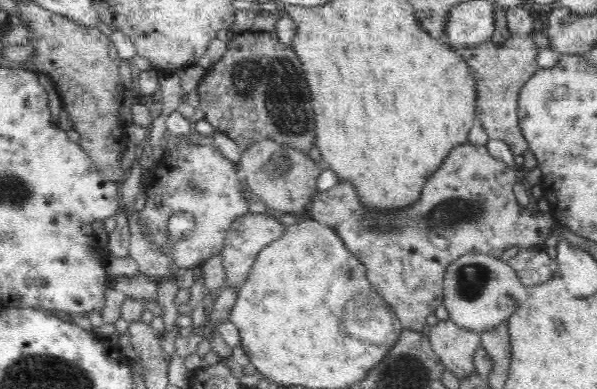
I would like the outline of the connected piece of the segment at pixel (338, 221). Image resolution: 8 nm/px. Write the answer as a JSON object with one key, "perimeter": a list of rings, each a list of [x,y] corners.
{"perimeter":[[[467,142],[450,150],[450,153],[446,155],[442,166],[434,173],[434,175],[432,175],[432,177],[430,177],[430,179],[428,179],[428,183],[424,185],[424,189],[422,189],[422,197],[420,197],[420,201],[418,201],[414,207],[408,207],[408,209],[402,209],[402,211],[392,211],[392,213],[382,213],[382,211],[376,211],[376,209],[368,209],[368,207],[364,207],[364,204],[358,197],[352,183],[339,181],[336,187],[333,187],[328,191],[318,191],[315,194],[311,199],[312,206],[310,207],[310,215],[312,215],[316,221],[330,226],[331,229],[343,240],[345,247],[350,250],[350,252],[352,252],[364,266],[366,266],[366,275],[369,278],[371,287],[377,292],[379,297],[381,297],[383,301],[394,310],[403,327],[406,330],[420,332],[424,325],[426,325],[426,317],[428,317],[428,315],[433,315],[436,311],[436,307],[443,304],[444,274],[446,273],[446,268],[455,259],[458,259],[461,255],[469,253],[486,254],[500,258],[502,253],[508,248],[520,246],[521,249],[526,249],[536,244],[543,245],[548,237],[555,234],[556,220],[554,220],[554,216],[550,211],[532,215],[527,207],[522,208],[522,206],[518,204],[518,200],[513,192],[513,186],[520,178],[519,173],[516,172],[514,168],[510,168],[507,164],[495,159],[494,156],[490,155],[488,148],[484,145],[475,145],[471,142]]]}

